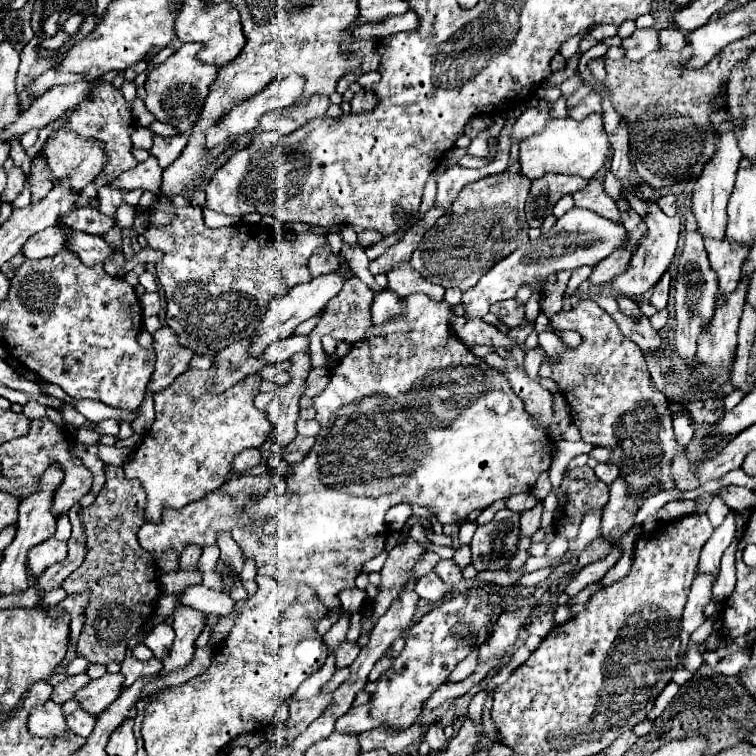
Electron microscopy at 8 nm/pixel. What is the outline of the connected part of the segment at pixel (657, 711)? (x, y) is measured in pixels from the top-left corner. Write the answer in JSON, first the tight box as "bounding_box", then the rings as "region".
{"bounding_box":[646,687,678,721],"region":[[[664,687],[664,691],[656,697],[656,703],[654,703],[654,707],[652,707],[652,711],[646,715],[650,721],[654,721],[656,717],[660,717],[662,715],[662,711],[666,709],[666,705],[674,699],[674,695],[678,693],[678,687]]]}

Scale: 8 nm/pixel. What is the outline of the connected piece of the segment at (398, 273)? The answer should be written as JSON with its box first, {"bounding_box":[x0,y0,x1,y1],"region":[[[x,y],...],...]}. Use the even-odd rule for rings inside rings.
{"bounding_box":[386,263,444,301],"region":[[[398,263],[394,269],[390,269],[390,271],[386,273],[386,277],[388,277],[388,287],[386,287],[386,289],[392,291],[392,293],[396,293],[398,297],[406,297],[406,295],[410,295],[410,293],[422,291],[422,293],[426,293],[426,295],[428,295],[430,299],[434,299],[434,301],[442,301],[442,299],[444,299],[444,287],[428,283],[418,271],[412,269],[410,263]],[[430,287],[436,287],[434,297],[428,293]]]}

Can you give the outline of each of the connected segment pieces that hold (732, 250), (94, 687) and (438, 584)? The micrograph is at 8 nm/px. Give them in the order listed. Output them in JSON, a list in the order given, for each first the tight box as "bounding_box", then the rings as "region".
[{"bounding_box":[704,237,748,293],"region":[[[728,237],[722,239],[704,239],[706,241],[706,251],[710,257],[710,265],[718,273],[718,283],[720,291],[728,293],[736,289],[740,277],[742,277],[742,265],[748,255],[748,245],[740,243],[730,243]]]},{"bounding_box":[74,673,120,717],"region":[[[104,673],[100,679],[94,679],[86,687],[76,691],[74,701],[80,705],[82,711],[96,717],[116,699],[116,695],[120,695],[120,685],[120,673]]]},{"bounding_box":[414,573,452,601],"region":[[[428,573],[426,577],[420,577],[420,581],[416,583],[414,591],[416,591],[422,599],[426,599],[426,601],[440,601],[446,593],[452,591],[452,587],[446,587],[438,575]]]}]

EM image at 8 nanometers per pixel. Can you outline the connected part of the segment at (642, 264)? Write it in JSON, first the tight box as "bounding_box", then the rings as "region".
{"bounding_box":[612,201,680,297],"region":[[[648,201],[648,213],[642,217],[648,231],[644,235],[642,247],[640,251],[636,251],[634,259],[628,263],[628,269],[618,275],[616,279],[612,279],[612,289],[622,295],[622,297],[640,297],[642,293],[646,293],[650,287],[654,287],[658,283],[658,279],[662,277],[662,273],[668,269],[674,253],[676,253],[676,245],[678,245],[678,237],[680,237],[680,217],[668,217],[664,215],[664,211],[660,211],[660,207],[652,201]]]}

